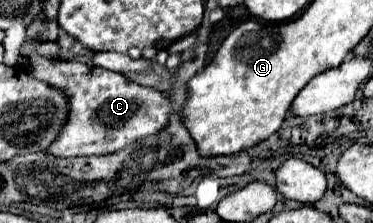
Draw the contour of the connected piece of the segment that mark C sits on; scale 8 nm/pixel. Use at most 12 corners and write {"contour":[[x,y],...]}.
{"contour":[[31,53],[67,91],[55,157],[107,155],[161,131],[165,93],[125,73]]}

